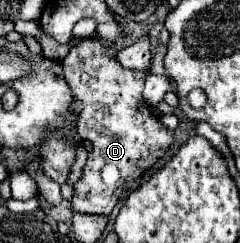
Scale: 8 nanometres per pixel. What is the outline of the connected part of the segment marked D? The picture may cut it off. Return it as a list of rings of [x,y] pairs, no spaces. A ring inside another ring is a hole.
[[[83,38],[79,44],[75,44],[65,60],[61,62],[65,70],[67,84],[73,94],[73,104],[69,110],[77,114],[77,134],[83,140],[91,140],[91,152],[85,164],[83,178],[75,184],[75,196],[71,200],[73,210],[81,214],[111,214],[111,210],[117,206],[119,198],[125,196],[127,190],[141,178],[147,170],[155,166],[159,158],[165,156],[167,148],[175,144],[175,136],[171,130],[167,130],[159,118],[155,116],[153,108],[143,100],[143,84],[147,72],[143,70],[127,70],[117,62],[117,48],[103,38]]]

